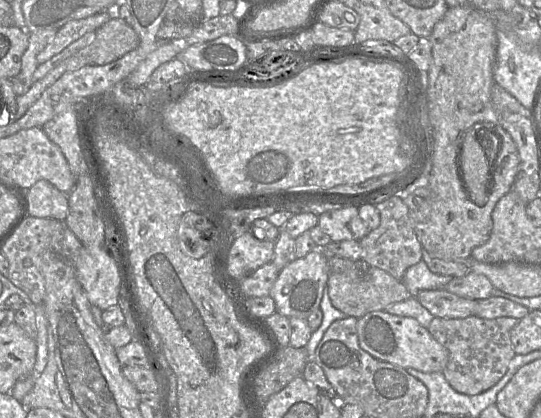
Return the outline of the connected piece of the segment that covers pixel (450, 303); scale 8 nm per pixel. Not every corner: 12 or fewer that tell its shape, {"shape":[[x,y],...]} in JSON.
{"shape":[[445,289],[416,297],[434,317],[476,315],[478,300]]}

